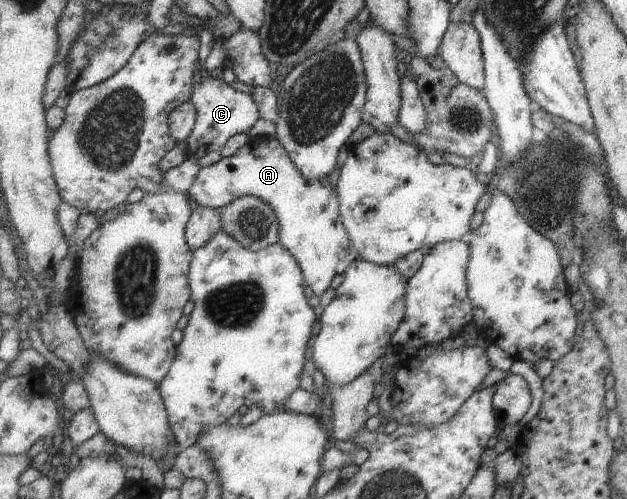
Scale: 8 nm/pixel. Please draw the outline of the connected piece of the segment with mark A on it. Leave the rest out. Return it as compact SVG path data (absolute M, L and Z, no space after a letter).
M250 138L234 155L223 157L218 163L203 167L189 192L192 193L197 204L214 209L223 209L234 200L248 195L260 198L270 204L280 222L280 243L287 247L299 261L306 283L318 297L331 288L331 282L337 274L345 274L350 264L359 258L340 213L340 200L336 188L333 188L333 184L329 180L323 180L323 182L308 181L297 168L288 150L277 138Z

